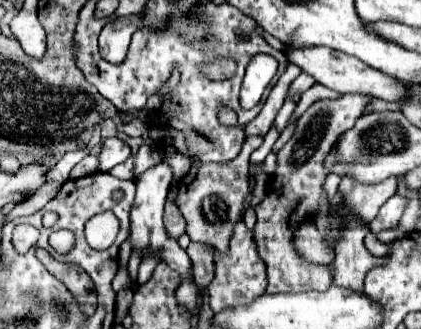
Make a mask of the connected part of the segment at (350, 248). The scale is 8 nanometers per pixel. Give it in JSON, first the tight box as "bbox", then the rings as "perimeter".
{"bbox":[333,225,379,289],"perimeter":[[[351,225],[351,229],[343,231],[343,241],[339,241],[339,249],[335,249],[333,283],[363,289],[367,269],[371,269],[371,265],[379,265],[379,257],[373,257],[363,245],[365,235],[367,225]]]}

